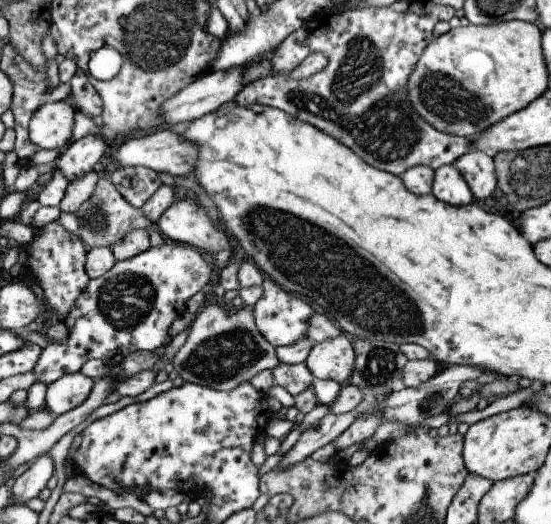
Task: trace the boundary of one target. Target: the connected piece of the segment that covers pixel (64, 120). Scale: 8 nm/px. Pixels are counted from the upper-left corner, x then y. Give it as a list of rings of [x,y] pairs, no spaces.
[[[63,100],[44,103],[33,112],[28,123],[31,143],[43,149],[59,149],[71,141],[72,107]]]

